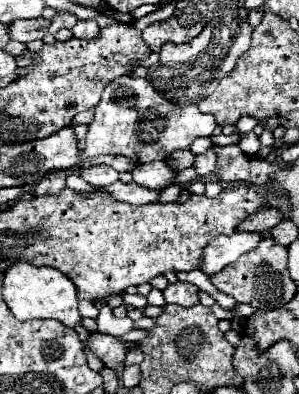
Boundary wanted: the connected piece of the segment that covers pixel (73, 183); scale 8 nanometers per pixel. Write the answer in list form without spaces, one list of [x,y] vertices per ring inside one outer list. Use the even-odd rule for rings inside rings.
[[[77,174],[67,176],[67,188],[77,190],[77,192],[91,192],[91,190],[99,190],[99,188],[95,188],[95,186],[89,186],[89,184],[87,184],[81,176],[77,176]]]

